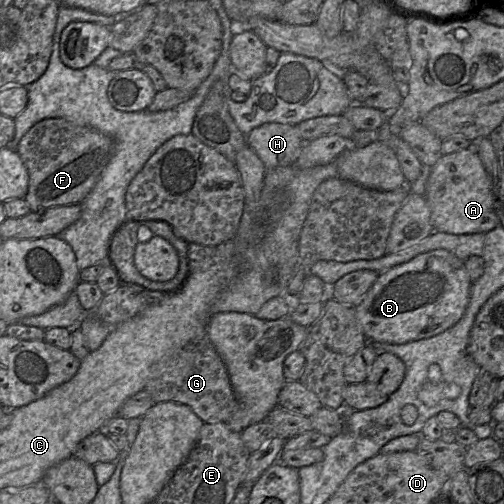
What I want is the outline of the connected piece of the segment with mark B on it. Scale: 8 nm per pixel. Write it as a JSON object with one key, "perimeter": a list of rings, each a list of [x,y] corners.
{"perimeter":[[[444,249],[429,251],[379,274],[355,306],[355,315],[370,343],[405,344],[430,338],[462,318],[472,283],[464,261]]]}

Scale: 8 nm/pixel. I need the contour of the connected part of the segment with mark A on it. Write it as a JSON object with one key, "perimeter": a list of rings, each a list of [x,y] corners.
{"perimeter":[[[473,148],[462,149],[441,156],[436,164],[431,167],[424,198],[430,210],[433,231],[456,235],[476,234],[487,233],[499,225],[499,219],[494,209],[495,186]]]}

